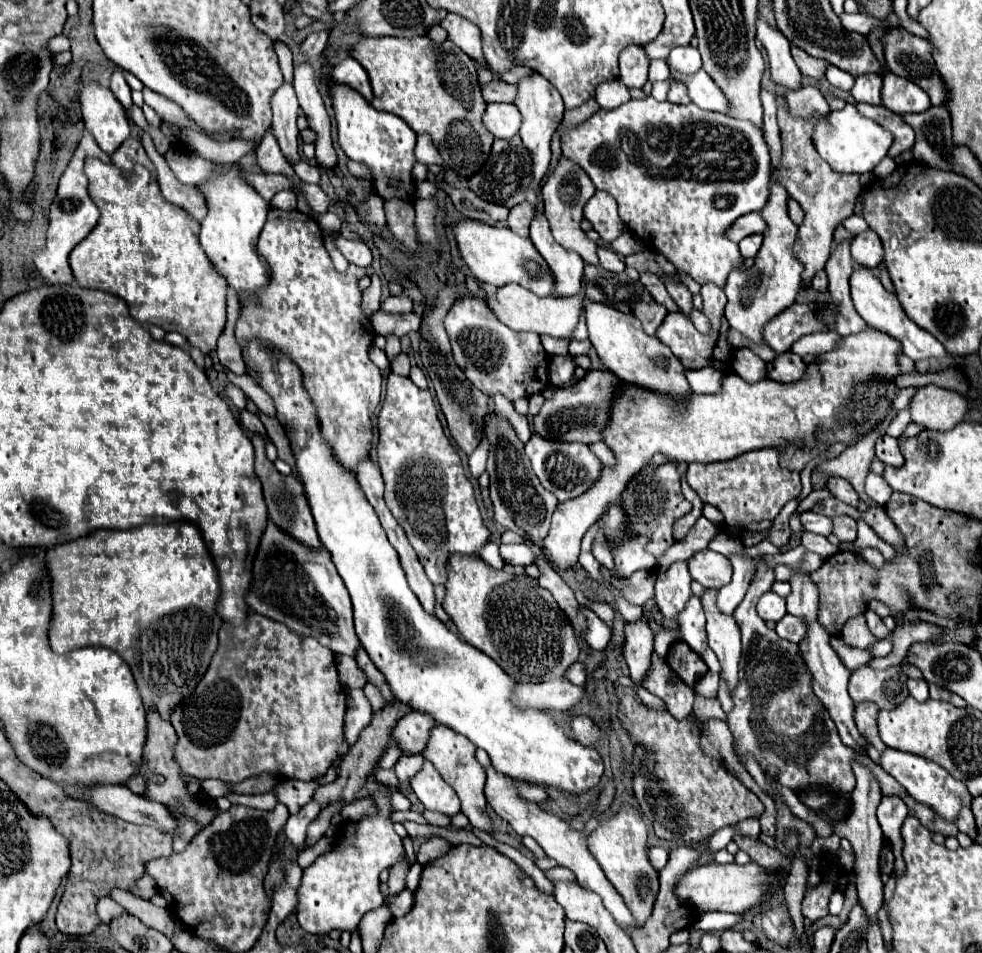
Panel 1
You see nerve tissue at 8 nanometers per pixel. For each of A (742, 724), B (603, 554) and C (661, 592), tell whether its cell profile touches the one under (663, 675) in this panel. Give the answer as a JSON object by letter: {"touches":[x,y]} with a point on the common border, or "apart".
{"A":"apart","B":"apart","C":"apart"}

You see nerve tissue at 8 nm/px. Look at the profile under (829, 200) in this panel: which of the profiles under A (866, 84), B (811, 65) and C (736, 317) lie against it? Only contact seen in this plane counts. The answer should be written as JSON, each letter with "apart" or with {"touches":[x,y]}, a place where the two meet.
{"A":"apart","B":"apart","C":{"touches":[781,149]}}

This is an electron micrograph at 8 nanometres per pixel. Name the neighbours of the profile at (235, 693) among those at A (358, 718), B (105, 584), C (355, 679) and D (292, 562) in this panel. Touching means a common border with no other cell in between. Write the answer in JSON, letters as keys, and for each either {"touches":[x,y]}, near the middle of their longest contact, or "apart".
{"A":{"touches":[343,719]},"B":{"touches":[202,677]},"C":{"touches":[337,674]},"D":{"touches":[294,631]}}

